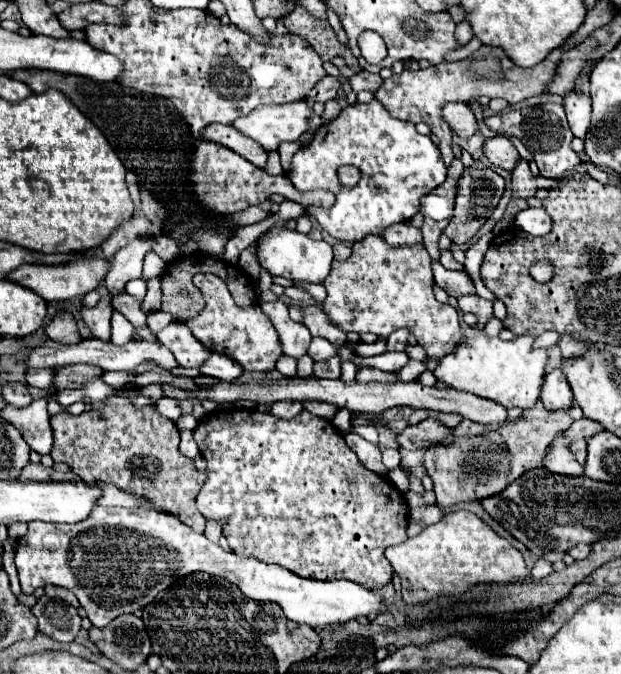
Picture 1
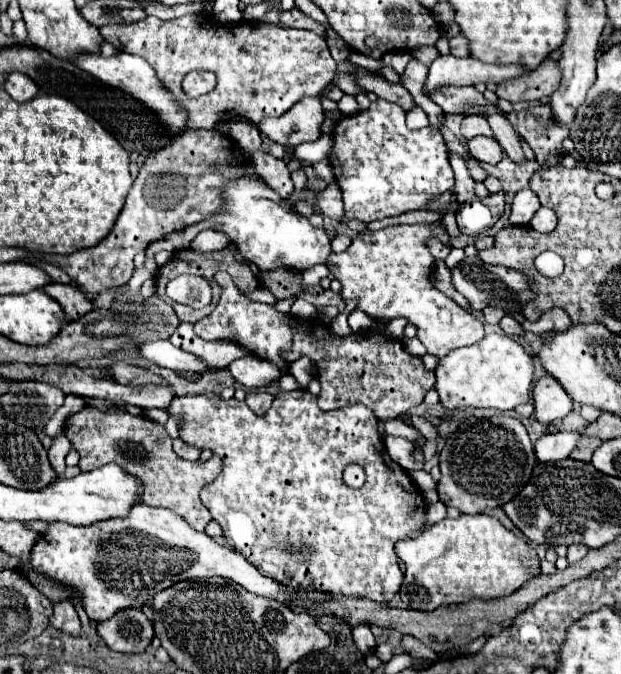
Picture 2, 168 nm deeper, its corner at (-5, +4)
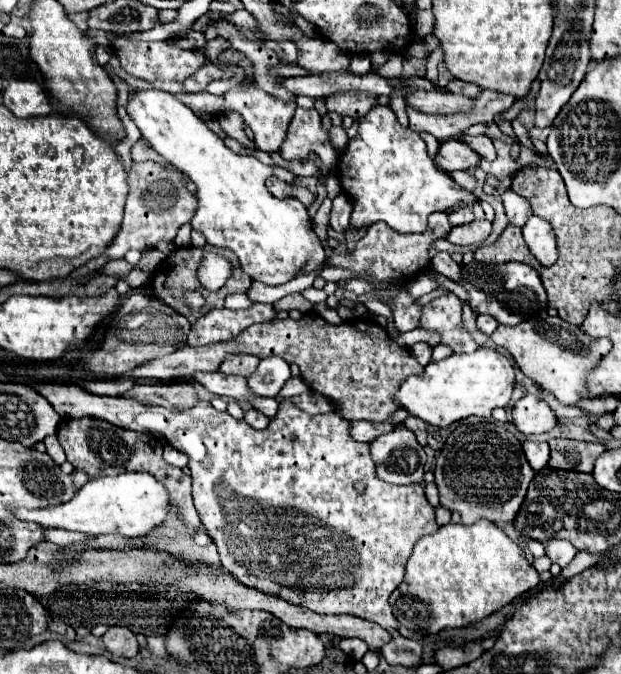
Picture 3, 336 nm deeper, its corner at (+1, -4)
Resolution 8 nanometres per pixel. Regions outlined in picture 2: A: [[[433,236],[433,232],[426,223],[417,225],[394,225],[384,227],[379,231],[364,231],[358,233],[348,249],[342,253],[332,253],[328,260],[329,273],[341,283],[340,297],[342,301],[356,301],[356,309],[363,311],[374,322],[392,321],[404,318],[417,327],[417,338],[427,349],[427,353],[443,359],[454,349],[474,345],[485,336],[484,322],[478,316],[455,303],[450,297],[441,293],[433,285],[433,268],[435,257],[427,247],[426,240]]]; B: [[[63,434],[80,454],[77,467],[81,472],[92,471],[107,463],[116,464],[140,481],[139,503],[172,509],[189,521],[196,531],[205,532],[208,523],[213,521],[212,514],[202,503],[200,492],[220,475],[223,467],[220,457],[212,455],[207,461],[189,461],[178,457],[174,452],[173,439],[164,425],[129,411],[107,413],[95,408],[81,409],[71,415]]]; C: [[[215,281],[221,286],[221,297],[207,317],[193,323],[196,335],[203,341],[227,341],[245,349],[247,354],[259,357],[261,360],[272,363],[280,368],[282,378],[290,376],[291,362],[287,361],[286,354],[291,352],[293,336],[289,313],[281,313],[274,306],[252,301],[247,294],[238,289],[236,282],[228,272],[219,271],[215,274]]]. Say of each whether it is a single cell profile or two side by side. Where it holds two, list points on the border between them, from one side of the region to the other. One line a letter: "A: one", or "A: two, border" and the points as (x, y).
A: one
B: one
C: one

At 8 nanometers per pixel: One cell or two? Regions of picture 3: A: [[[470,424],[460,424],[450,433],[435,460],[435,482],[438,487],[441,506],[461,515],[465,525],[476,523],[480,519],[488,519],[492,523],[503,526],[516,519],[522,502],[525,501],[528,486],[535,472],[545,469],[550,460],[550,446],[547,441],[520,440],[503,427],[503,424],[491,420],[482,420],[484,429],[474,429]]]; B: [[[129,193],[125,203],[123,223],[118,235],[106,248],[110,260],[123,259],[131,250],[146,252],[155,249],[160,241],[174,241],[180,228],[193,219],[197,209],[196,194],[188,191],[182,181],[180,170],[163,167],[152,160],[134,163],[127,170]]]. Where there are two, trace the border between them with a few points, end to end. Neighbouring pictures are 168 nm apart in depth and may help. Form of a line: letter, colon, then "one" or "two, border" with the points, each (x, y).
A: two, border (522, 440), (520, 444), (523, 454), (529, 466), (535, 471)
B: one

